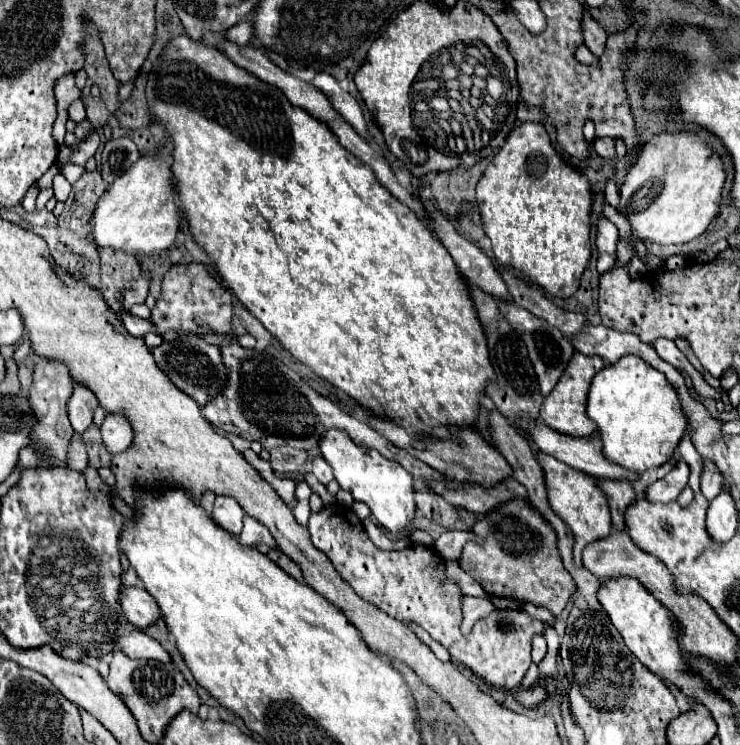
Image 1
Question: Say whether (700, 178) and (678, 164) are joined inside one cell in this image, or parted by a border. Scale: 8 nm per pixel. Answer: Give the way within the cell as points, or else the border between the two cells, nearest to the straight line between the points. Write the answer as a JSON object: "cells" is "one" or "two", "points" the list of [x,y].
{"cells":"one","points":[[685,179]]}

